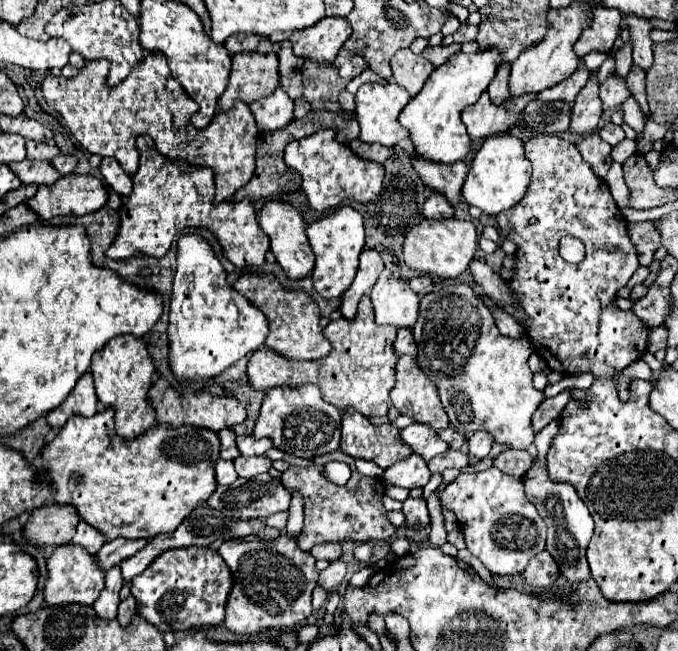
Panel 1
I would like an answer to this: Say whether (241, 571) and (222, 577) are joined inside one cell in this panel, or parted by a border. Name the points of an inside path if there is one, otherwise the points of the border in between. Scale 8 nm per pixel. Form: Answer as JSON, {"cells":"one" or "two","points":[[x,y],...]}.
{"cells":"two","points":[[218,551],[226,565],[230,568],[230,571],[232,571],[233,577],[232,592],[226,605],[226,616],[223,625]]}

